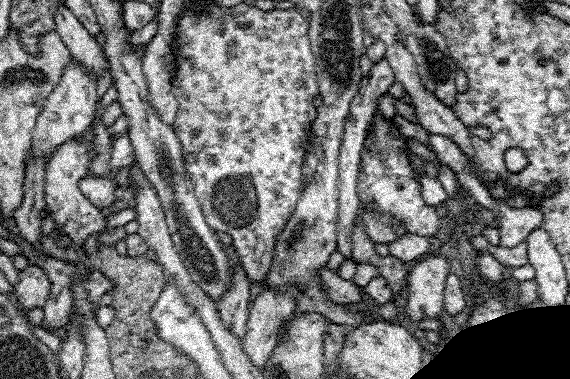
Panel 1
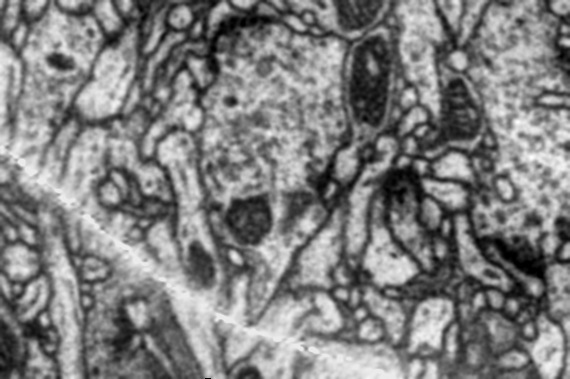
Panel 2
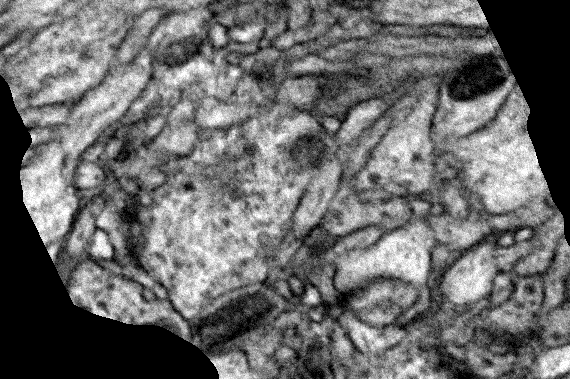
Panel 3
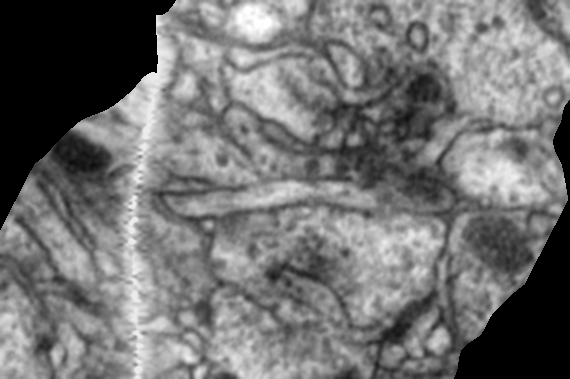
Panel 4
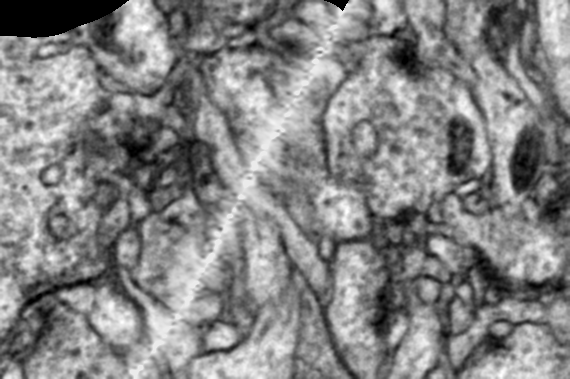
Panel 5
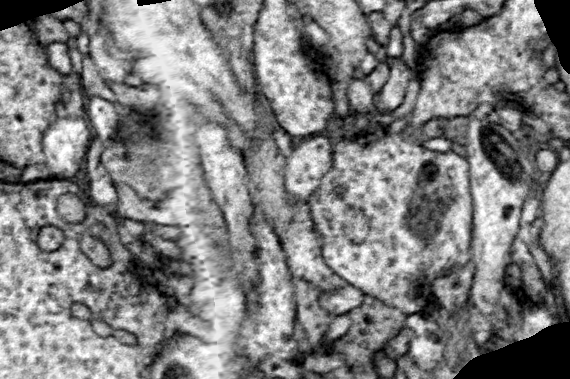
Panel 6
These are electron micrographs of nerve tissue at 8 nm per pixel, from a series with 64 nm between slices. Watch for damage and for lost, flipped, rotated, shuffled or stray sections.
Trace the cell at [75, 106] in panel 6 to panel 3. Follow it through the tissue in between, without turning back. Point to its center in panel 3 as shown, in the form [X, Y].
[505, 258]

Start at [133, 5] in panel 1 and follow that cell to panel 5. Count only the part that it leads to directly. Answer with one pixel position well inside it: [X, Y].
[389, 15]

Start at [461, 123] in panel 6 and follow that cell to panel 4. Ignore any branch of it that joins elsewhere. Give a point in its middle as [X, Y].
[172, 378]

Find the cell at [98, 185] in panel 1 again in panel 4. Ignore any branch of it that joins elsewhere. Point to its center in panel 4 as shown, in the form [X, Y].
[200, 373]

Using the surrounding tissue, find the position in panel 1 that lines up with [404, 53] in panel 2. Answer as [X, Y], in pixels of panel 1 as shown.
[366, 15]

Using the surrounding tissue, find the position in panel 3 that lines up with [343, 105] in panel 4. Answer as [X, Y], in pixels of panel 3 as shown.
[345, 308]

